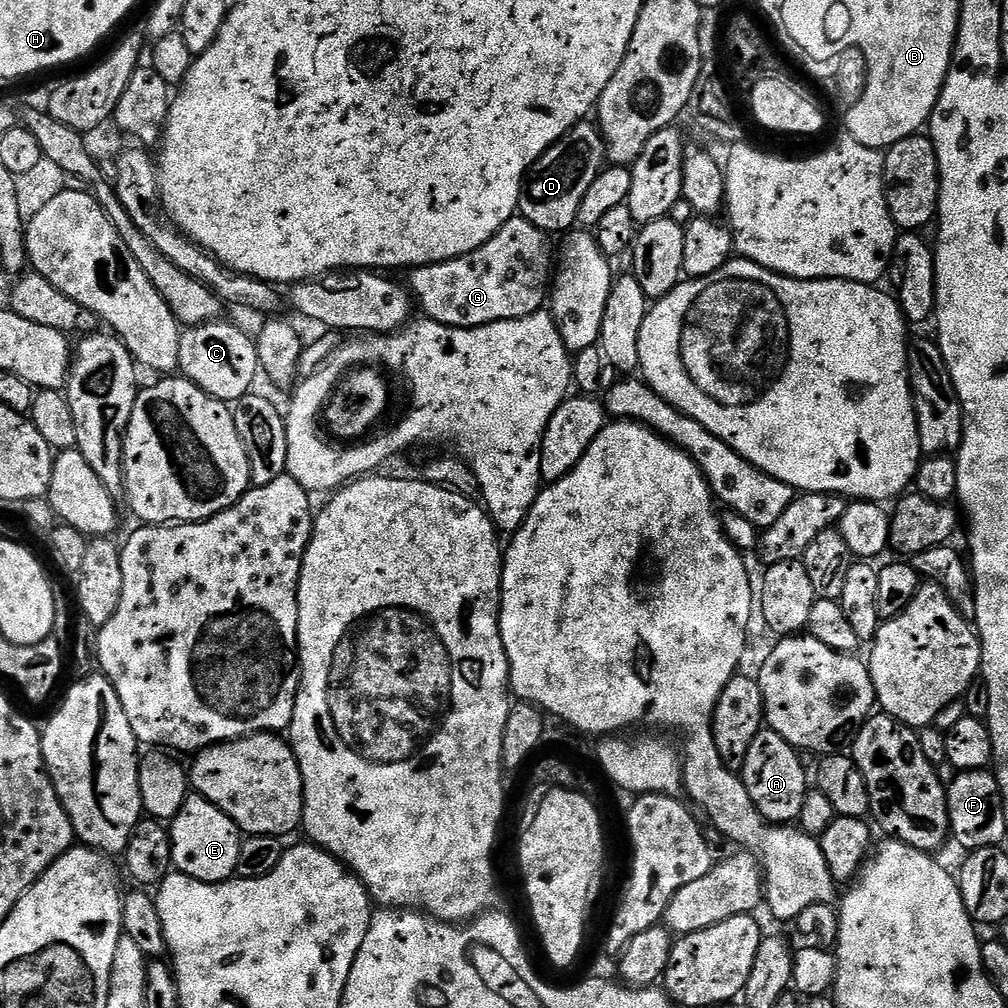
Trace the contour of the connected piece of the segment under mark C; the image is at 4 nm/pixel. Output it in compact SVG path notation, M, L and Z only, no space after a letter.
M213 322L187 329L180 338L179 371L215 400L235 402L249 395L252 380L248 371L257 363L256 341L240 328L225 322Z

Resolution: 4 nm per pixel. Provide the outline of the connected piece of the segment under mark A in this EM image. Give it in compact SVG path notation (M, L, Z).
M770 727L760 731L750 742L750 750L746 750L742 769L746 794L750 794L750 802L754 802L758 814L769 824L792 826L799 821L802 802L806 802L810 791L810 772L804 769L800 756L795 746Z

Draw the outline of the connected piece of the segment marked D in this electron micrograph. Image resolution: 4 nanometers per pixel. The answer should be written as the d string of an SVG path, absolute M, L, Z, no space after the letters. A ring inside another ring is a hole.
M588 123L575 124L553 148L540 155L528 169L528 173L524 175L524 185L520 188L518 212L524 219L534 222L534 226L538 226L538 230L549 234L555 234L555 232L564 234L577 227L578 206L582 206L582 198L586 198L586 190L590 190L594 178L598 178L598 174L606 164L604 139L599 127L595 123Z

